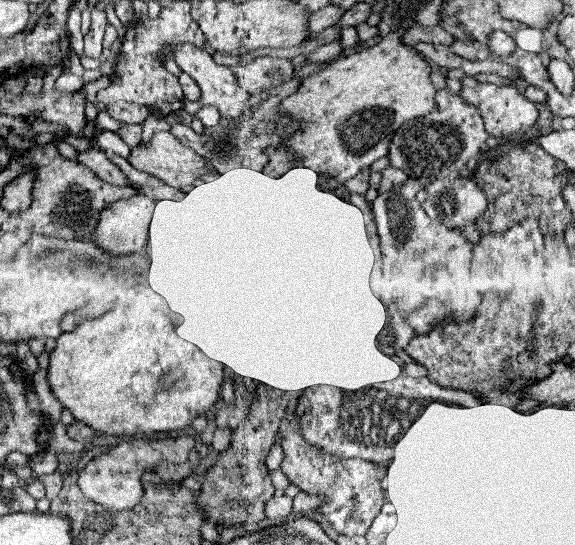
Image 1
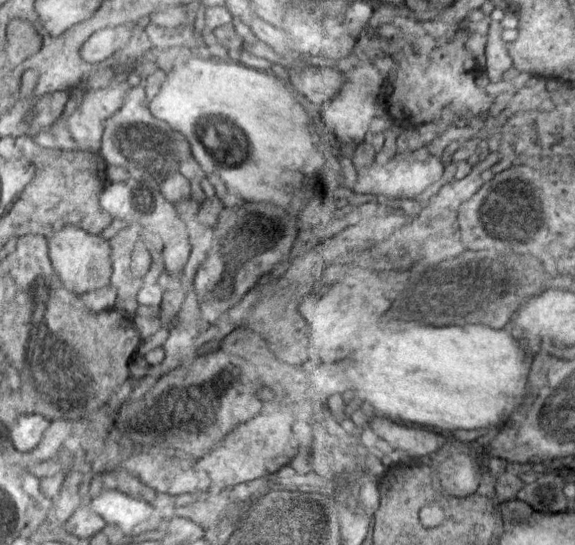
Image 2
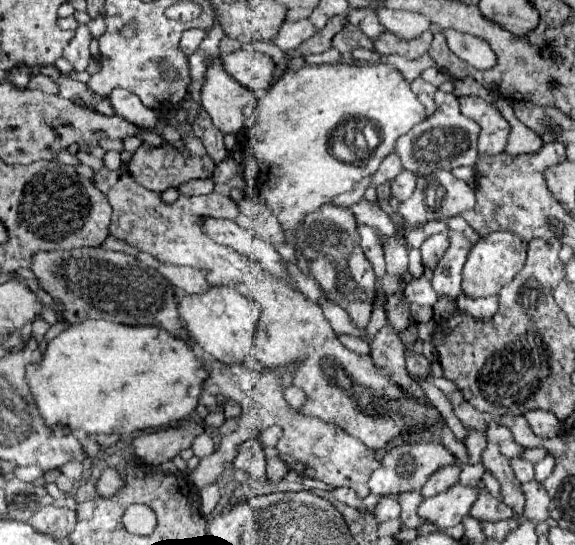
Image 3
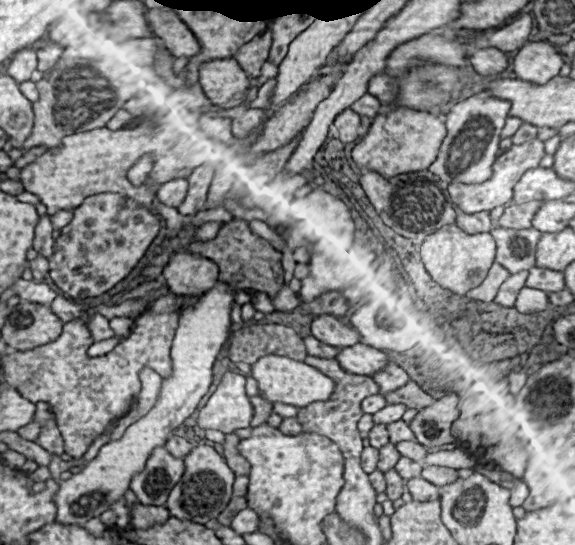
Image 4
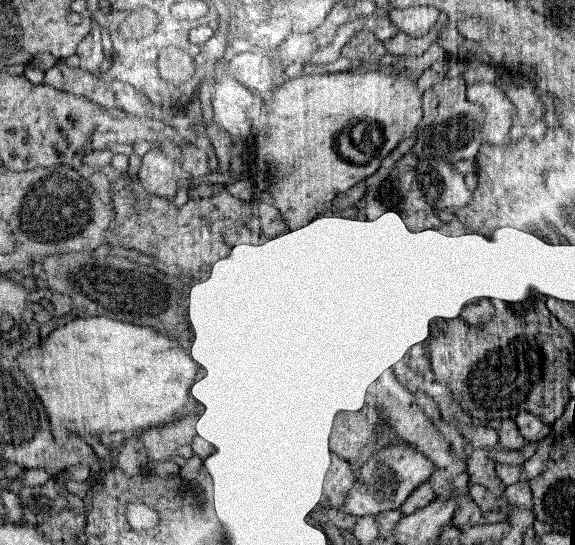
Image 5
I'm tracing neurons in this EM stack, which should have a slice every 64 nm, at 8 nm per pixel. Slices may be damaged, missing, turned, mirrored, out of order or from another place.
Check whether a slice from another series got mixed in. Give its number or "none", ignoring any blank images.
4

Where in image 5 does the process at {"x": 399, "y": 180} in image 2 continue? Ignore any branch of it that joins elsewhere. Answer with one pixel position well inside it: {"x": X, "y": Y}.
{"x": 160, "y": 177}

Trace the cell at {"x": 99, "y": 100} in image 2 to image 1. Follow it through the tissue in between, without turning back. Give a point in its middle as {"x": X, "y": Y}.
{"x": 505, "y": 115}

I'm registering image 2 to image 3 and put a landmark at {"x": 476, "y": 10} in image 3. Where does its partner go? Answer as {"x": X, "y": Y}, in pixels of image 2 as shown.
{"x": 103, "y": 2}

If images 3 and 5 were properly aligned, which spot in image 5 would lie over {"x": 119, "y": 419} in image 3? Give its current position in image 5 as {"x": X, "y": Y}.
{"x": 122, "y": 417}

